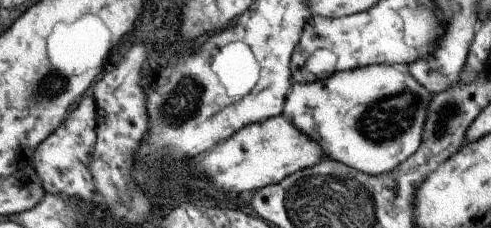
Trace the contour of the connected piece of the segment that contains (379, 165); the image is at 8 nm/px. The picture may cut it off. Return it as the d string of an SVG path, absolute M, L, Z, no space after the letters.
M371 64L312 82L292 82L282 114L316 141L325 157L367 175L391 171L416 153L430 94L414 81L406 66Z

